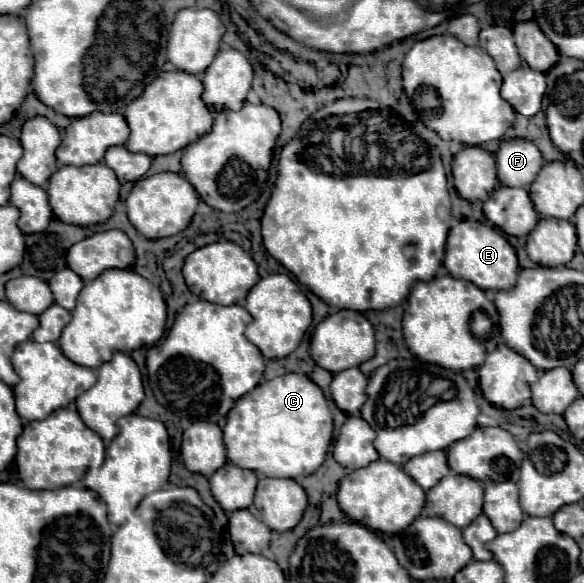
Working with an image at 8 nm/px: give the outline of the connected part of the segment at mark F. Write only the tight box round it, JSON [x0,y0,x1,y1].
[495,138,543,188]

